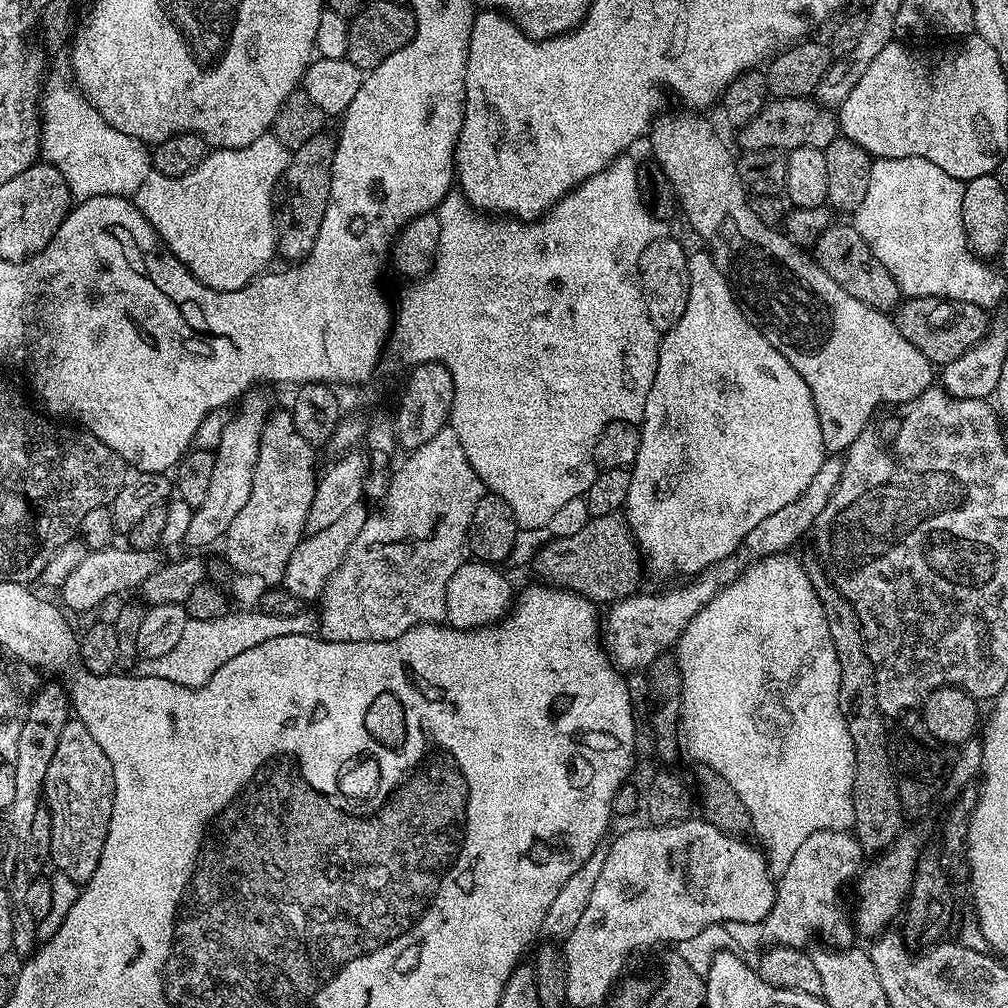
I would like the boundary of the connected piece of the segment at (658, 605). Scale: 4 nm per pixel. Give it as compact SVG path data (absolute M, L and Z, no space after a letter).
M729 558L712 565L695 578L689 579L685 588L672 588L665 596L640 596L633 594L617 600L607 609L608 617L602 620L602 643L617 669L641 668L647 670L669 650L680 643L686 626L705 606L715 598L722 588L736 579L742 571L739 559Z

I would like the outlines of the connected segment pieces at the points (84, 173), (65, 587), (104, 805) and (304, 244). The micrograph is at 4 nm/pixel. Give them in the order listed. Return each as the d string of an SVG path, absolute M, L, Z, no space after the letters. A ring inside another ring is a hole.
M47 81L40 104L40 156L63 174L68 190L77 201L95 196L135 197L138 186L153 171L149 145L130 134L122 134L98 114L75 83Z
M113 546L111 548L98 548L89 551L74 570L64 579L63 584L59 585L59 603L63 605L69 613L88 612L91 608L99 606L103 600L108 600L111 596L116 596L119 592L128 592L139 589L150 574L154 574L160 569L162 557L159 551L153 550L143 552L134 550L127 546Z
M75 718L69 719L66 726L62 726L62 738L58 738L58 750L54 750L54 758L50 761L50 770L46 770L46 782L44 783L43 799L46 801L46 807L52 816L52 853L51 859L56 862L56 868L75 880L77 885L83 886L88 883L88 879L94 874L94 870L100 865L102 859L102 850L106 846L106 834L110 830L110 814L114 806L114 798L116 797L116 787L114 786L114 770L110 758L106 758L106 750L102 750L102 746L98 746L98 742L94 738L94 734L90 734L90 730L86 730L86 726Z
M327 131L318 133L310 142L298 146L290 156L288 167L284 169L282 188L288 191L288 197L280 208L280 225L276 228L276 244L288 262L305 260L314 250L314 241L318 239L318 230L322 230L322 218L326 218L326 206L330 202L330 178L334 170L336 153L335 135L328 136Z

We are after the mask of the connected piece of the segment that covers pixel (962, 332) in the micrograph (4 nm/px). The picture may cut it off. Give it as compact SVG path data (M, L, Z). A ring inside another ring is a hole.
M913 296L895 309L896 328L934 366L954 362L987 334L989 313L983 308L961 300L945 300L942 296Z

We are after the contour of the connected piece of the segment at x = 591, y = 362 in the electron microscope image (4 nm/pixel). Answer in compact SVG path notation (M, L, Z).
M632 154L619 156L598 174L586 178L575 192L561 198L535 222L493 218L473 208L459 190L448 192L435 213L440 223L440 245L436 247L428 284L420 279L415 281L416 324L412 324L412 332L404 336L402 352L412 366L433 360L448 367L454 378L450 426L458 434L458 442L462 442L462 450L466 450L466 458L470 466L474 466L474 474L478 474L489 493L502 497L506 506L510 506L521 529L543 529L561 506L566 506L570 498L584 496L594 482L598 471L594 446L604 427L615 420L639 422L644 418L646 398L650 394L650 386L654 386L654 374L658 370L662 332L654 326L654 322L650 322L650 314L646 310L646 298L640 285L640 259L650 242L665 239L669 235L669 225L652 215L644 205L638 190L638 160Z

